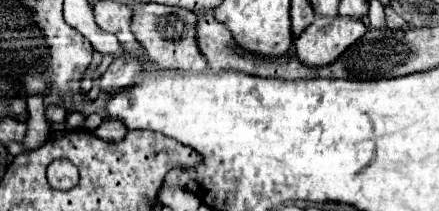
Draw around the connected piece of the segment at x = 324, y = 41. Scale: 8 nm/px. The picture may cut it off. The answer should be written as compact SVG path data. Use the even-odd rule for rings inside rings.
M316 17L296 39L296 55L308 67L324 67L334 63L364 33L366 25L358 19Z

